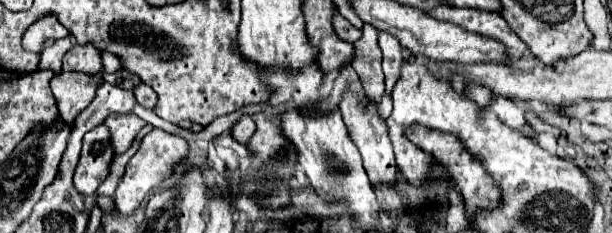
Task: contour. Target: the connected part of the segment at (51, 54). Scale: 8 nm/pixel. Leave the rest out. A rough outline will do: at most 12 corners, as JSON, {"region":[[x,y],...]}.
{"region":[[71,38],[45,48],[37,70],[61,74],[61,58],[73,44]]}

